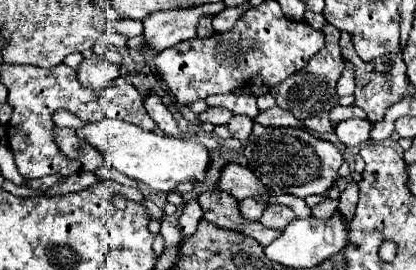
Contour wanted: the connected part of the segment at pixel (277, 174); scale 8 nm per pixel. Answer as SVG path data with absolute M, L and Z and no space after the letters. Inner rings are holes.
M254 124L254 130L248 138L248 144L244 148L244 156L248 160L248 168L258 174L258 180L270 188L274 194L294 194L300 198L306 198L310 194L324 194L338 178L338 168L344 162L338 148L326 140L314 138L306 128L264 128L260 124Z

